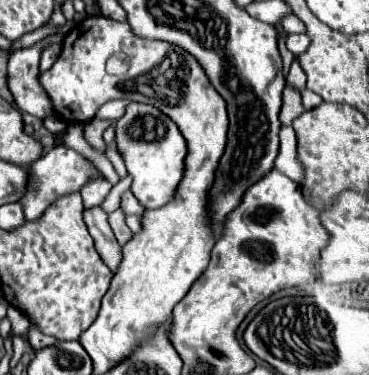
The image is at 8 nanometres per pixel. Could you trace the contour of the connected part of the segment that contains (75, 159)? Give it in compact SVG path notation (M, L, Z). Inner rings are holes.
M64 145L53 147L44 158L40 158L32 166L32 180L28 186L28 196L22 198L26 220L40 218L44 214L44 210L52 202L56 202L56 198L80 192L94 178L104 178L104 174L96 166L92 166L84 156L80 156L76 150L66 148Z

